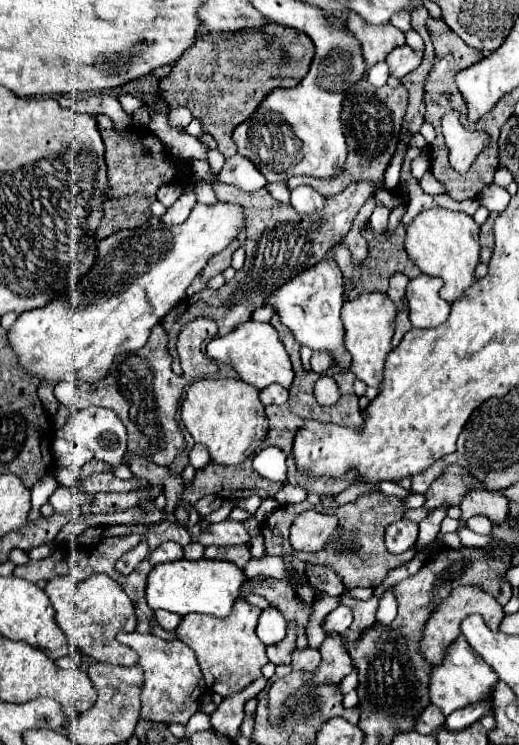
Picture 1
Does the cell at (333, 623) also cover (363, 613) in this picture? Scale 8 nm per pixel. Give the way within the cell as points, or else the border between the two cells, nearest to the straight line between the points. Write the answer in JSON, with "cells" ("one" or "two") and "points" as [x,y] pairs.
{"cells":"two","points":[[340,636],[346,630],[348,630],[348,628],[350,628],[350,626],[352,625],[352,622],[354,622],[352,608],[341,603]]}

